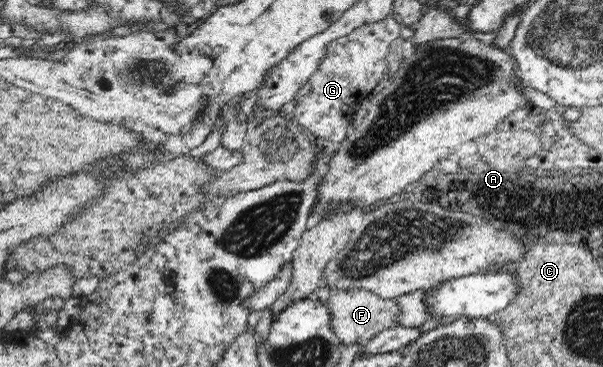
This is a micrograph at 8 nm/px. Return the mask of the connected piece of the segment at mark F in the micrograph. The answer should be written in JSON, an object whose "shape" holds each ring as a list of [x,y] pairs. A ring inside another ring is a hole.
{"shape":[[[364,288],[335,290],[326,304],[331,317],[331,328],[335,336],[342,342],[343,347],[357,343],[365,344],[378,332],[399,325],[396,321],[399,314],[397,300],[395,298],[379,298]]]}

